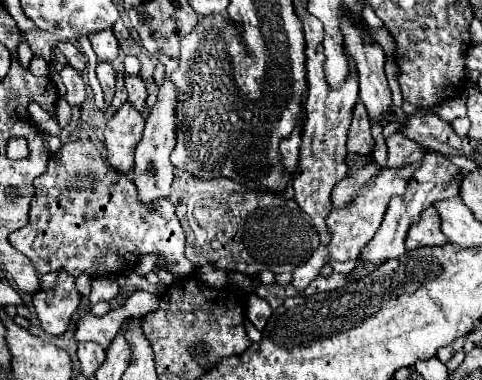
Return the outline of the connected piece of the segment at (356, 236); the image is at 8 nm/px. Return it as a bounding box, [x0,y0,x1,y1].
[293,166,413,290]

